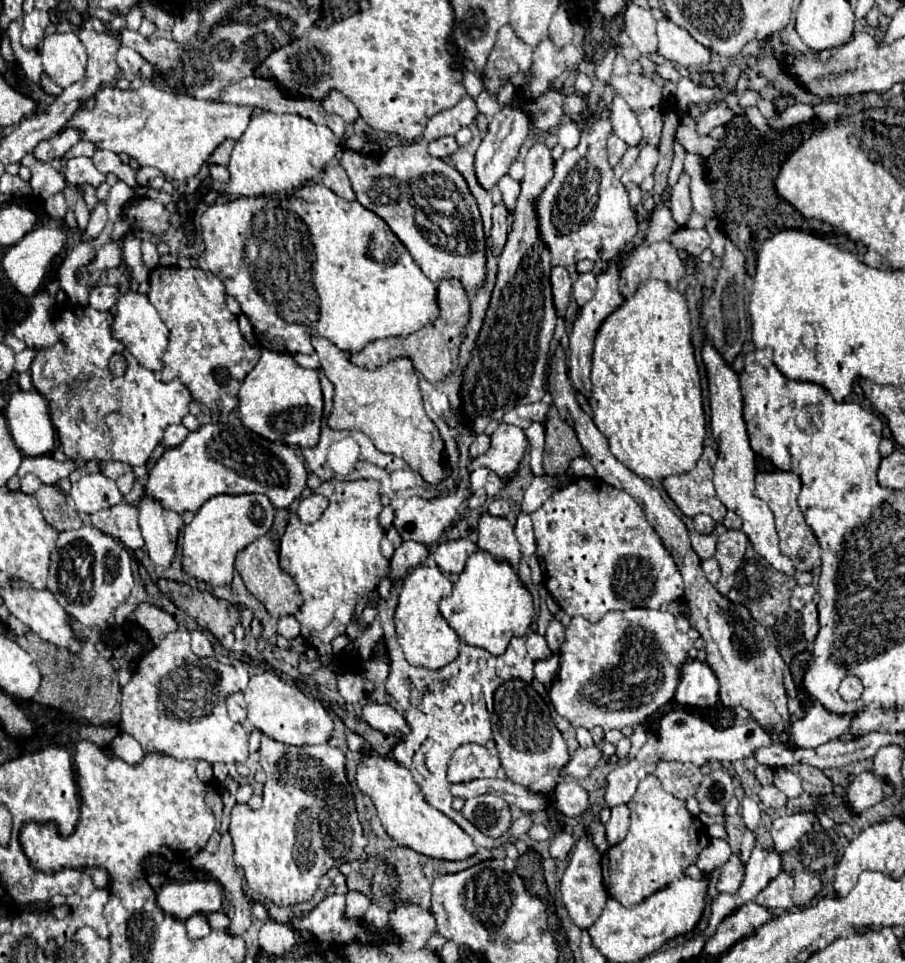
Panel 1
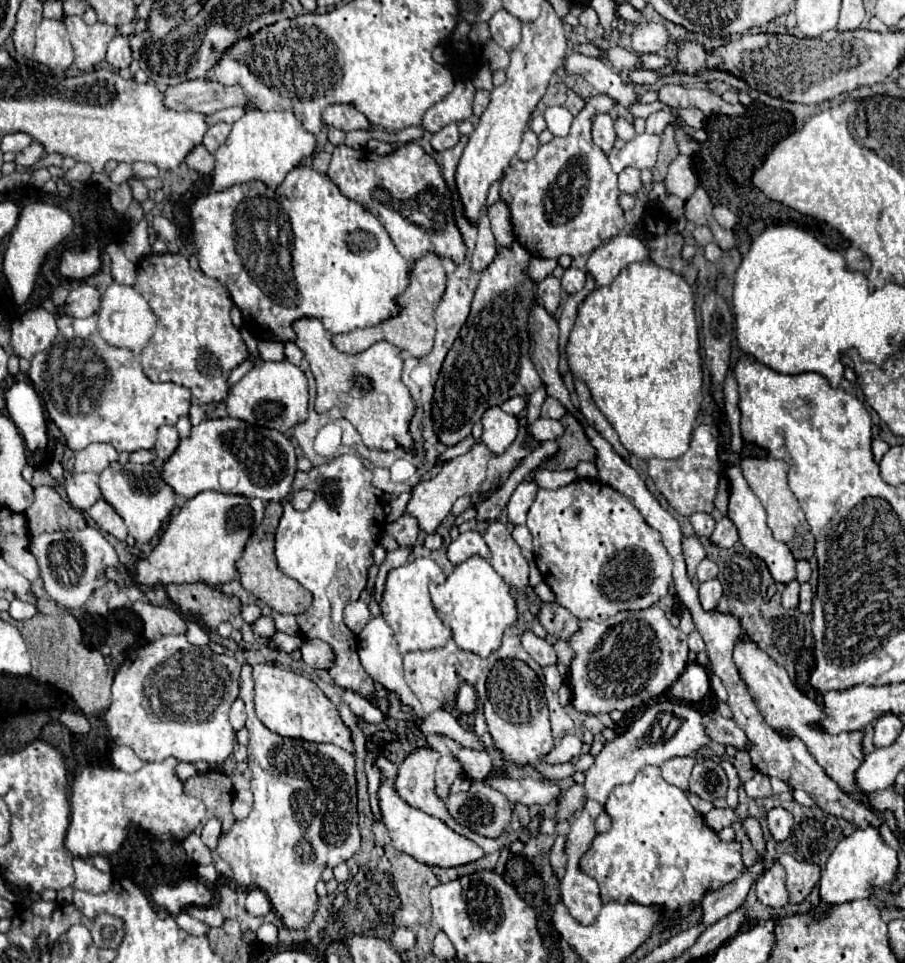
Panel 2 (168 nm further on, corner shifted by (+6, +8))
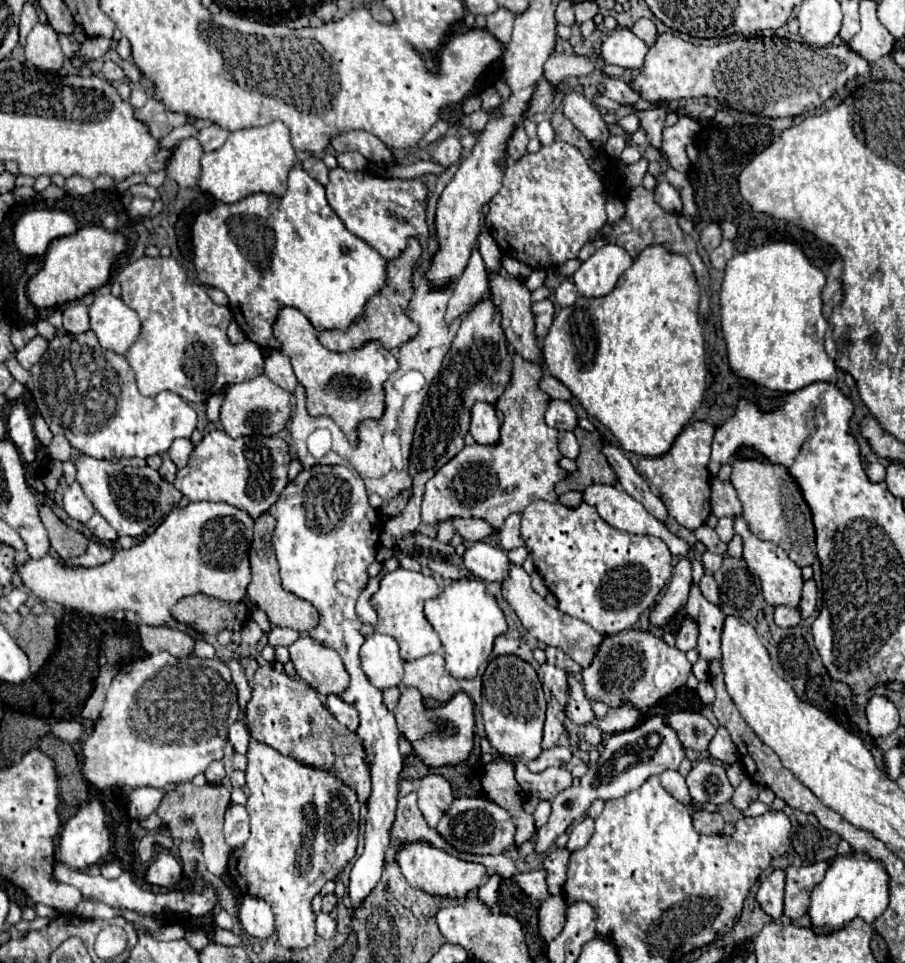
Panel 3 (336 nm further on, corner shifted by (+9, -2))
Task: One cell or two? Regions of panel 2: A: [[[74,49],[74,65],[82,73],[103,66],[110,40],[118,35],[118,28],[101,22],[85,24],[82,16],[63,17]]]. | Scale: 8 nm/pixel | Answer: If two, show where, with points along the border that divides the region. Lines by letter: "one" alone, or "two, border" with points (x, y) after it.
A: one

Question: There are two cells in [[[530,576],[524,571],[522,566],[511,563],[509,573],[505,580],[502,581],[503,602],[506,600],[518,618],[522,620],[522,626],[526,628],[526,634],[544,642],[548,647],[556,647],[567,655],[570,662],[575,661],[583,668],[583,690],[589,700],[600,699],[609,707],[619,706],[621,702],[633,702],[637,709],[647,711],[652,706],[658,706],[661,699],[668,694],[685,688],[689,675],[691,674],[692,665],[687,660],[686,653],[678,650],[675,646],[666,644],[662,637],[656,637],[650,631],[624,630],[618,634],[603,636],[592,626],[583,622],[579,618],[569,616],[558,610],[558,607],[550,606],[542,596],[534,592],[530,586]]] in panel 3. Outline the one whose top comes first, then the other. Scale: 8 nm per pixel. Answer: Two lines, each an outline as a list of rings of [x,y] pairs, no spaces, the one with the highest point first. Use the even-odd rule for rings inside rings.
[[[511,563],[508,576],[501,583],[503,602],[506,600],[514,608],[514,612],[522,620],[522,626],[527,630],[524,631],[526,634],[544,642],[548,647],[556,647],[562,650],[570,662],[575,661],[582,668],[590,666],[605,637],[583,620],[569,616],[558,610],[558,607],[546,603],[546,600],[536,594],[530,586],[530,578],[522,566]]]
[[[624,630],[603,638],[592,664],[583,668],[583,690],[589,700],[600,699],[609,707],[619,706],[621,702],[629,701],[633,702],[637,709],[647,711],[654,705],[658,706],[661,699],[668,694],[686,687],[692,665],[687,660],[685,652],[675,646],[669,646],[662,637],[656,637],[650,631]]]

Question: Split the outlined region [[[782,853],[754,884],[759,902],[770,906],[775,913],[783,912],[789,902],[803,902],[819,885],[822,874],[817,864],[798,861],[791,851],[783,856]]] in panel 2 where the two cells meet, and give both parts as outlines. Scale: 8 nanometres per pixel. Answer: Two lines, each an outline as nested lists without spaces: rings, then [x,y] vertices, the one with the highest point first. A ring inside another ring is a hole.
[[[791,851],[783,856],[782,853],[778,854],[776,861],[785,867],[790,902],[803,902],[813,888],[819,885],[822,869],[817,864],[798,861]]]
[[[774,861],[754,884],[754,891],[759,902],[770,906],[775,913],[783,912],[783,908],[790,902],[786,887],[785,867]]]

